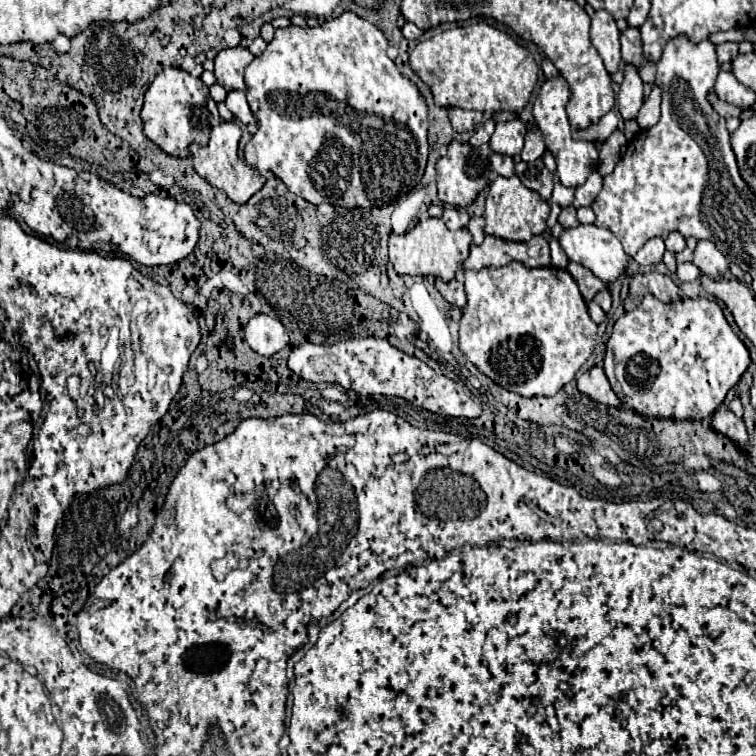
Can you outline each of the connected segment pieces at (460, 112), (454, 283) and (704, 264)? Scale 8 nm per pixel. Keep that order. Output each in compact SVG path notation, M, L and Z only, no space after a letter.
M451 108L449 118L451 118L451 126L457 132L469 132L483 122L481 112L471 112L471 110L463 110L463 108Z
M455 278L455 280L451 280L451 282L441 282L441 280L437 280L437 282L435 282L435 288L441 292L441 296L443 296L449 304L455 304L455 306L459 306L459 308L465 306L467 296L465 296L465 288L463 288L463 280L461 280L461 278Z
M701 240L697 244L693 264L701 270L701 274L707 274L707 276L711 276L715 280L719 280L729 268L729 262L725 260L725 256L709 240Z

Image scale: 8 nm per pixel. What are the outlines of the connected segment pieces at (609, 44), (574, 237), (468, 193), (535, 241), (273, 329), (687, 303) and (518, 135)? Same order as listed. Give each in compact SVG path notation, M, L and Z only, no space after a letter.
M597 10L591 18L591 42L605 62L607 72L615 72L621 64L619 28L611 12Z
M579 224L577 228L565 228L559 238L557 238L561 250L567 254L569 262L577 262L581 266L585 266L587 270L591 270L599 280L603 282L613 282L619 278L619 274L625 270L627 266L627 254L621 248L621 242L617 240L617 236L613 232L609 232L607 228L599 228L593 224Z
M451 140L447 146L447 154L437 160L437 196L441 202L451 206L467 206L471 204L477 194L489 186L489 160L487 152L483 148L473 148L471 144L463 144L457 140Z
M485 236L483 244L471 244L469 258L461 264L463 270L481 270L485 266L505 266L509 262L521 262L527 268L551 266L549 240L545 236L533 236L529 242L501 240L497 236Z
M255 314L245 326L245 336L249 346L261 356L273 356L287 344L283 322L269 314Z
M653 294L645 296L635 310L625 312L613 324L605 354L605 374L611 382L611 388L621 396L623 404L627 404L645 418L711 418L713 412L723 404L727 392L749 368L749 364L749 350L729 326L717 300L709 300L703 296L685 298L669 304L661 302Z
M519 118L497 122L495 132L489 140L489 146L491 146L493 152L517 156L517 154L521 154L525 134L527 134L527 126Z

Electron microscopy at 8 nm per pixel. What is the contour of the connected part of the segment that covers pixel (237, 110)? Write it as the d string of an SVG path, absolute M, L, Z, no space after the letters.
M229 92L227 94L227 100L225 100L227 108L235 114L235 118L245 124L245 126L255 126L257 124L257 118L253 116L251 108L249 108L249 102L245 98L245 92Z

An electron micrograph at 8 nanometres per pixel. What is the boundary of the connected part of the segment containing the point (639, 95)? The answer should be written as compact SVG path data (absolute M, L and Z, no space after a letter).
M625 64L623 76L625 78L617 94L617 106L625 120L633 120L643 104L643 80L639 76L639 70L633 68L633 64Z

